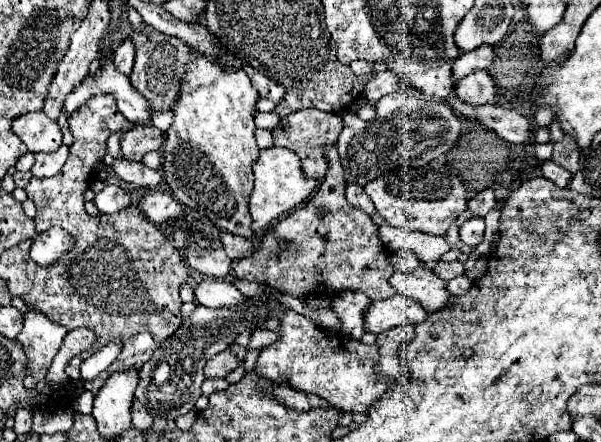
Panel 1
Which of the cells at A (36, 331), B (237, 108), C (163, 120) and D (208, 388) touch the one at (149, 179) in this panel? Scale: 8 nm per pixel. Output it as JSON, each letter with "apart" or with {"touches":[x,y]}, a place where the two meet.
{"A":"apart","B":{"touches":[162,176]},"C":"apart","D":"apart"}

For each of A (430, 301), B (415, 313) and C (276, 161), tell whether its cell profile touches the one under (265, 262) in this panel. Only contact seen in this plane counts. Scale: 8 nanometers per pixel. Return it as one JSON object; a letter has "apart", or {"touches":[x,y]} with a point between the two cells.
{"A":{"touches":[389,282]},"B":{"touches":[384,298]},"C":{"touches":[308,198]}}

